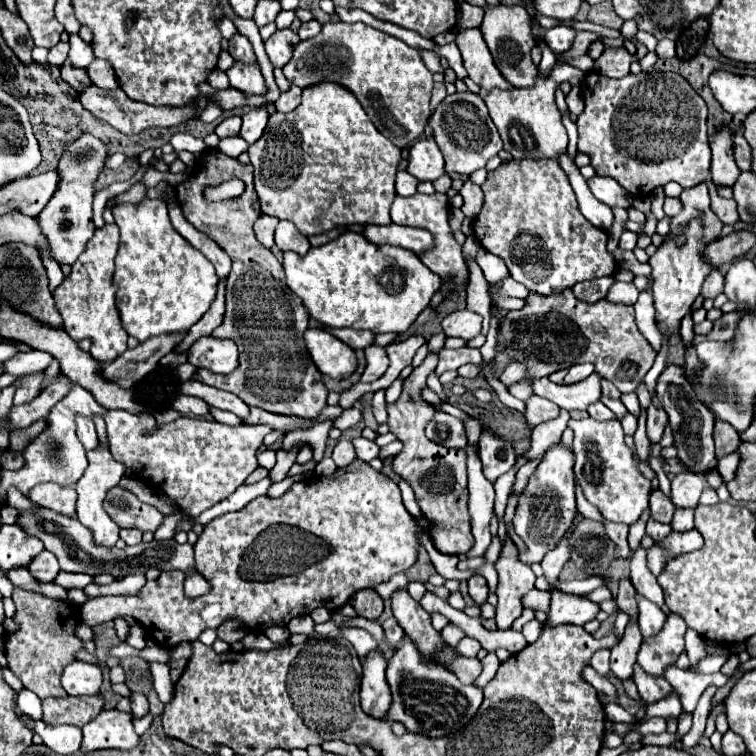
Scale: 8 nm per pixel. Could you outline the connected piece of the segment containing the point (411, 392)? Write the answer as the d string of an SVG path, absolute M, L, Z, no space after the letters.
M428 352L418 368L402 384L400 398L388 406L388 424L390 432L404 442L402 452L394 458L392 468L408 480L412 486L418 504L422 504L422 514L434 522L434 544L442 554L466 554L474 546L474 536L470 528L470 512L468 512L468 474L466 474L466 458L464 450L448 450L430 442L424 436L426 424L434 418L436 408L422 398L422 390L426 388L426 378L434 372L438 364L438 352Z

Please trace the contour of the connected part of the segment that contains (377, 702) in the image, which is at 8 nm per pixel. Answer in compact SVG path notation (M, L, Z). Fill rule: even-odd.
M372 650L364 662L364 676L360 682L360 700L366 714L372 714L374 718L382 718L392 702L390 688L386 682L386 668L388 660L380 650Z

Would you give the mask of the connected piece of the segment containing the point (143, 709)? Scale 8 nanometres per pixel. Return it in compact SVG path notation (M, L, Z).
M132 692L130 698L132 698L132 714L134 714L134 718L146 716L148 714L148 700L146 700L146 696L138 694L138 692Z

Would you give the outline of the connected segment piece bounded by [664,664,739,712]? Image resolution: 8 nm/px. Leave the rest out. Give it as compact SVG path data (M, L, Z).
M668 664L664 668L664 678L672 684L672 688L676 688L680 692L680 700L682 700L682 710L686 712L694 712L698 698L702 696L702 692L706 690L706 686L716 684L718 688L724 686L728 680L734 677L739 668L737 668L732 676L728 677L722 672L716 674L708 674L708 676L692 676L686 670L680 670L676 664Z

